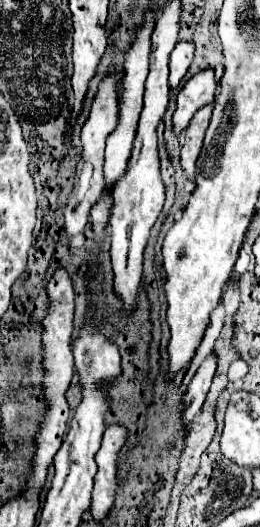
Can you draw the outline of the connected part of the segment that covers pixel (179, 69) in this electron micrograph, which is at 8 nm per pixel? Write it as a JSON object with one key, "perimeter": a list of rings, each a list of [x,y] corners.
{"perimeter":[[[178,42],[176,48],[172,50],[172,56],[170,56],[170,80],[168,80],[172,90],[180,88],[180,80],[188,72],[192,56],[194,56],[194,44],[190,44],[190,42]]]}

